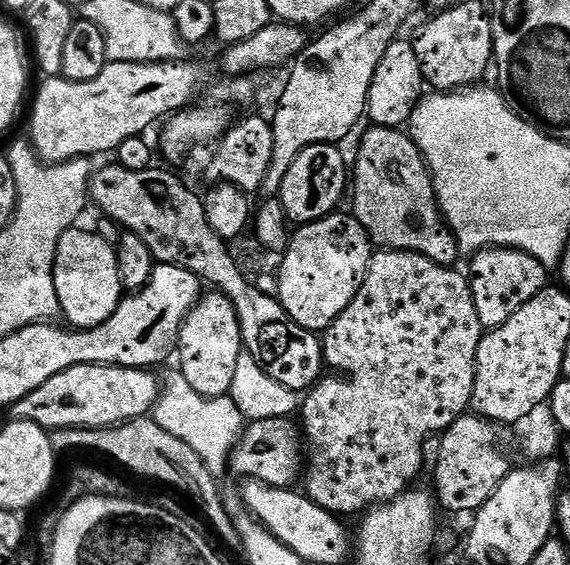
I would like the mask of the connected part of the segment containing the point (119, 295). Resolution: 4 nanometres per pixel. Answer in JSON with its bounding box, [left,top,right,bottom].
[54,227,124,331]

